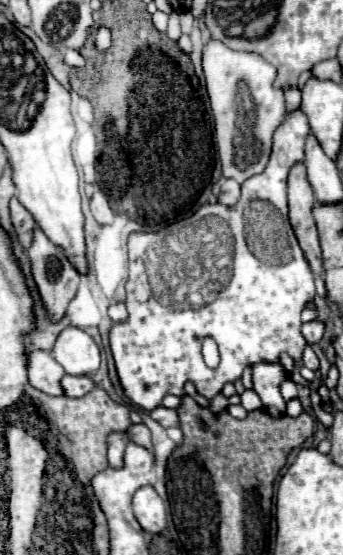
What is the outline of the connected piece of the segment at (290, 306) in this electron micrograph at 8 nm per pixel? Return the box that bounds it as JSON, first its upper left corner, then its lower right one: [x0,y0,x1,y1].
[110,108,316,410]

